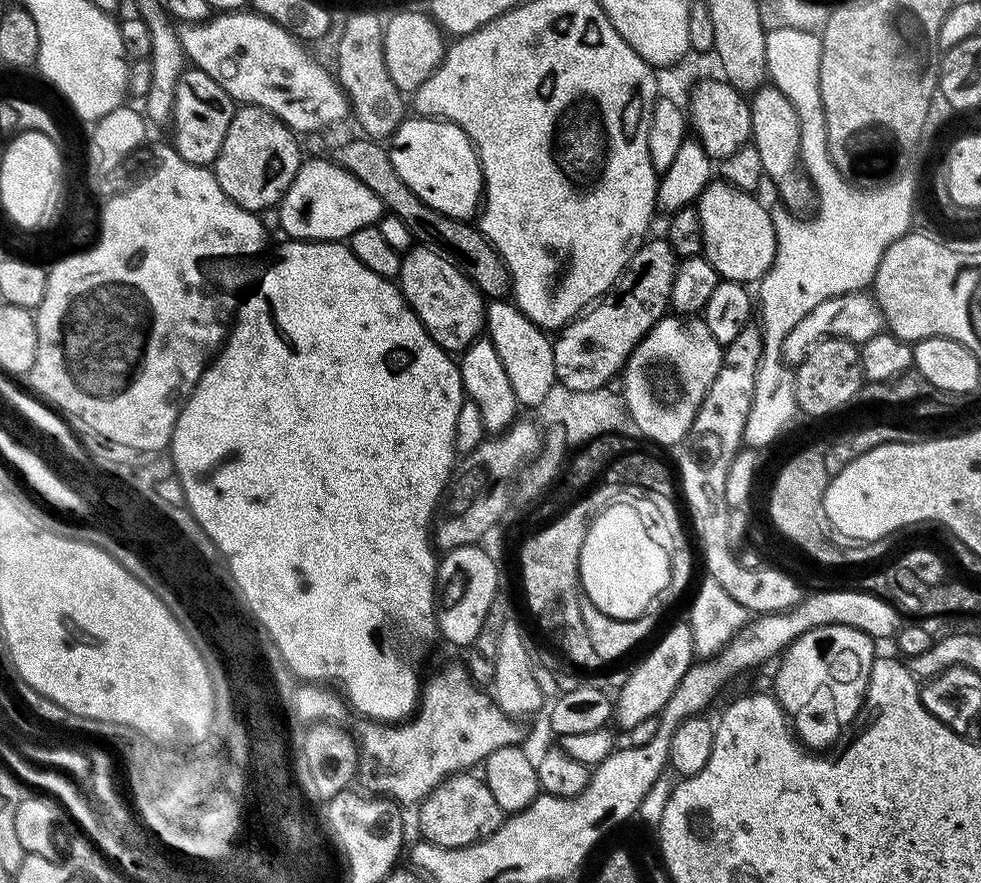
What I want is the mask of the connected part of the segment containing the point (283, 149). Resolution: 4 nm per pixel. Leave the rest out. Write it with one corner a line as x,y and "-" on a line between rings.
253,104
237,107
214,165
218,186
222,186
226,198
242,206
242,210
257,214
278,205
302,163
300,144
296,140
299,140
297,133
270,114
270,110

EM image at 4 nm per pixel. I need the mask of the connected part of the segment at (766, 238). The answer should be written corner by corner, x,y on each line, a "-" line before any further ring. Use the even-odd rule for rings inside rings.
716,178
704,187
700,199
694,205
698,218
702,218
702,255
710,262
710,266
714,266
720,280
752,286
768,273
774,262
776,231
772,221
773,213
764,209
758,197

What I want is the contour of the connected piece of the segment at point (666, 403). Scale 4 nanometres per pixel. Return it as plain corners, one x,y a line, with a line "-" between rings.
665,314
638,342
623,366
623,407
636,423
635,431
656,444
679,445
724,364
724,348
703,319

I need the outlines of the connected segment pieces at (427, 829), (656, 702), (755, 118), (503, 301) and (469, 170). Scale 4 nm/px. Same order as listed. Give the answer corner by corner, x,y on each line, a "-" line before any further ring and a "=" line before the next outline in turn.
472,772
456,773
433,790
418,805
420,836
443,848
461,848
474,844
500,828
506,816
483,777
=
687,623
676,624
652,649
648,657
628,676
628,681
620,688
620,697
614,700
614,720
624,730
638,726
638,722
651,716
659,717
660,711
670,702
670,694
678,690
678,682
690,670
697,659
692,629
=
768,82
758,91
751,93
750,122
752,123
751,147
758,150
762,157
762,170
765,177
776,187
780,200
785,209
793,214
804,214
813,207
814,193
812,183
804,175
804,169
800,167
800,127
798,126
798,114
790,103
790,98
782,94
776,85
=
496,298
486,308
486,336
492,341
502,366
506,369
506,378
514,389
517,405
535,409
541,405
546,394
556,385
553,341
545,329
539,328
521,308
508,298
=
405,118
390,137
388,157
394,162
394,170
398,170
398,178
426,206
455,220
471,221
477,215
484,195
484,171
480,169
476,147
458,125
449,120

